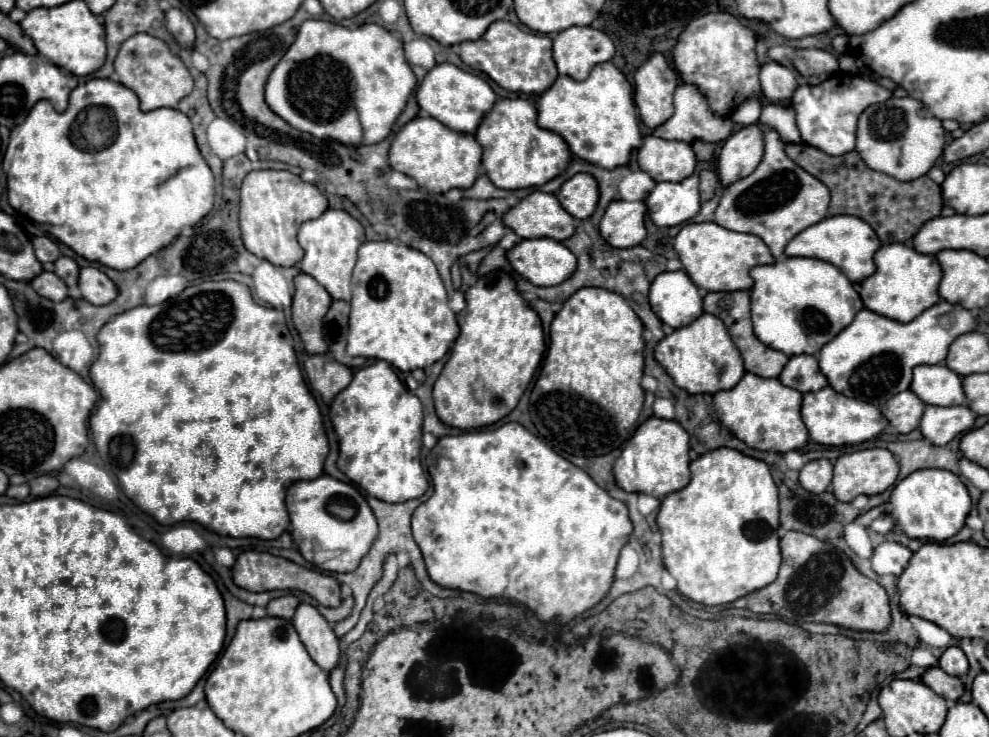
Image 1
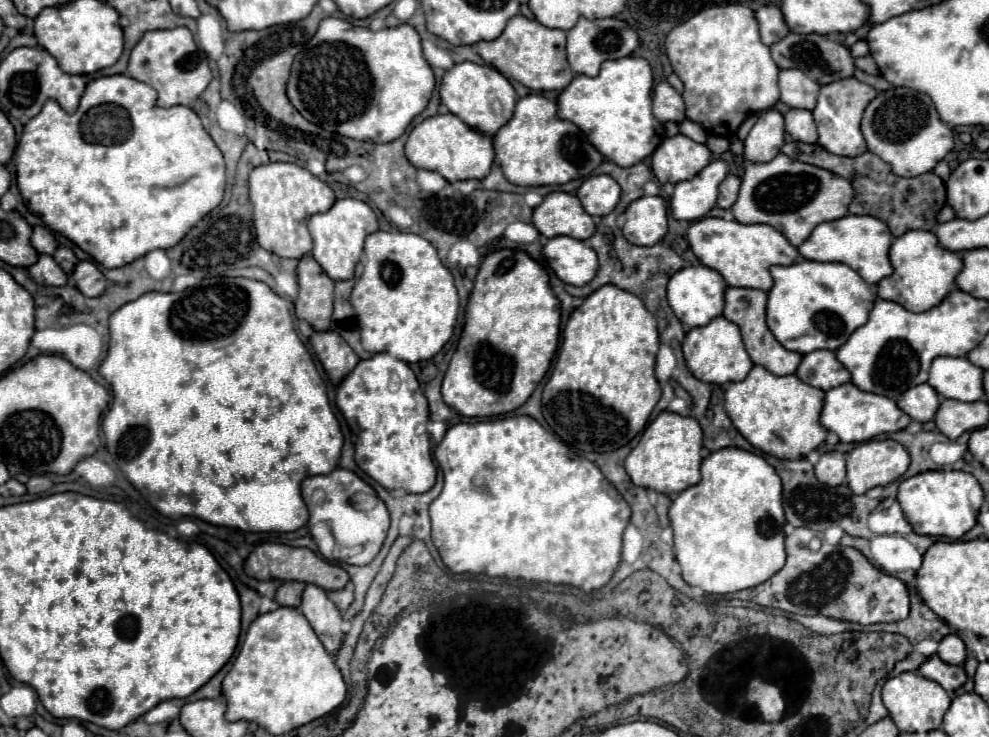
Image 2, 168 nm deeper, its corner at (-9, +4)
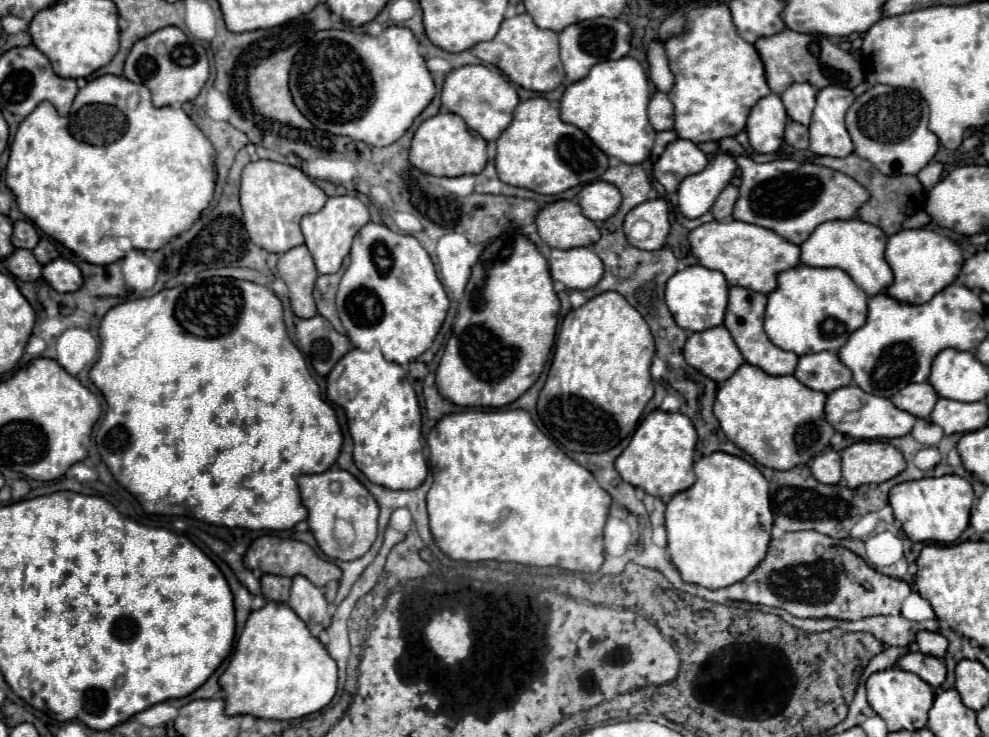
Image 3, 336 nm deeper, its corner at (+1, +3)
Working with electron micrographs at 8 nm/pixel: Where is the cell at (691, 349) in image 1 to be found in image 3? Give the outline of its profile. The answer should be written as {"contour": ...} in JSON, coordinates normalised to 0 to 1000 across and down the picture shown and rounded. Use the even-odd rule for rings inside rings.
{"contour":[[[733,442],[699,453],[691,472],[691,483],[697,497],[723,518],[735,516],[753,491]]]}

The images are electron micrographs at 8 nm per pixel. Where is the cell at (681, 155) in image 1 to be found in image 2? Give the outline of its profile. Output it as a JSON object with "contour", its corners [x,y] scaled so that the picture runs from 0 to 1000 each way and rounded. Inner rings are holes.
{"contour":[[[683,183],[668,191],[658,210],[658,232],[668,248],[687,248],[703,240],[719,218],[719,205],[697,189],[695,183]]]}

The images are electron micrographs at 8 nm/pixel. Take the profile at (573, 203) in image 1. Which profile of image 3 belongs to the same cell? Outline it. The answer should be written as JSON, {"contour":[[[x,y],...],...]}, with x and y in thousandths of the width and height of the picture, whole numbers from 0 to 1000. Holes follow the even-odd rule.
{"contour":[[[604,244],[589,252],[589,258],[583,263],[583,271],[589,290],[596,299],[610,301],[626,285],[626,277],[630,269],[628,269],[628,261],[620,250]]]}

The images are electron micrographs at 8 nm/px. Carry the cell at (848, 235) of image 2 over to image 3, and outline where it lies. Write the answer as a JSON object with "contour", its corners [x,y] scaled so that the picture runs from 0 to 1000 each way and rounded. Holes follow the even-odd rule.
{"contour":[[[842,299],[826,307],[826,312],[810,331],[810,355],[816,361],[830,364],[850,364],[854,366],[867,388],[879,402],[897,393],[903,383],[903,369],[895,353],[897,320],[891,309],[877,304],[873,299]]]}

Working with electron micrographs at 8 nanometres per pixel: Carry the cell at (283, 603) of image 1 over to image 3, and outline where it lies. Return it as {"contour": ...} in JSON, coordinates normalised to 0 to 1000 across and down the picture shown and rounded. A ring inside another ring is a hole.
{"contour":[[[276,779],[264,782],[264,801],[270,814],[288,817],[292,811],[292,798],[294,798],[294,784],[276,782]]]}

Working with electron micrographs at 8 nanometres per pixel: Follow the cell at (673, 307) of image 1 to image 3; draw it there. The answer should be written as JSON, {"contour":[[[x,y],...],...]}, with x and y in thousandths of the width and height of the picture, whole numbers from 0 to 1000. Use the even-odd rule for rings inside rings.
{"contour":[[[703,358],[676,377],[674,391],[672,391],[672,410],[674,410],[683,437],[691,448],[711,450],[715,445],[731,442],[733,421],[737,412],[737,385],[729,369],[723,369],[709,358]]]}

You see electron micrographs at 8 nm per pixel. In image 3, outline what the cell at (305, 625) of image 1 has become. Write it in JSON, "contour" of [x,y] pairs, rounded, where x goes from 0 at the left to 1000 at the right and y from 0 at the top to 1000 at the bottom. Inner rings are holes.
{"contour":[[[308,782],[296,784],[290,820],[310,847],[316,863],[323,863],[323,858],[327,858],[335,844],[333,820],[327,809],[327,801],[314,792]]]}

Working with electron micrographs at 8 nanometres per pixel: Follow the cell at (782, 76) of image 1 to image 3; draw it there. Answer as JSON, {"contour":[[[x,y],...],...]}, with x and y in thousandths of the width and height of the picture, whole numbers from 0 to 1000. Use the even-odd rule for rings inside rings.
{"contour":[[[802,114],[790,128],[790,136],[802,166],[818,171],[824,147],[824,130],[826,130],[826,119],[818,114]]]}

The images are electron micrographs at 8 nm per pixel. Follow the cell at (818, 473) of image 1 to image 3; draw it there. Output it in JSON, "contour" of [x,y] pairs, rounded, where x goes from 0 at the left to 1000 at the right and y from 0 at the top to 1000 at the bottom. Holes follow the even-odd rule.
{"contour":[[[836,611],[822,621],[820,640],[828,654],[848,657],[850,654],[850,619],[844,611]]]}

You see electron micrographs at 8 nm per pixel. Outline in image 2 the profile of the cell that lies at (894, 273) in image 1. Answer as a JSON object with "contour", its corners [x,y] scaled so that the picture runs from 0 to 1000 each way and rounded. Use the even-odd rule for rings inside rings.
{"contour":[[[917,313],[907,322],[899,338],[899,351],[903,360],[903,373],[893,376],[887,384],[887,400],[895,408],[909,411],[917,422],[931,425],[949,414],[958,398],[966,392],[966,376],[974,365],[970,343],[949,335],[947,322],[937,313]]]}

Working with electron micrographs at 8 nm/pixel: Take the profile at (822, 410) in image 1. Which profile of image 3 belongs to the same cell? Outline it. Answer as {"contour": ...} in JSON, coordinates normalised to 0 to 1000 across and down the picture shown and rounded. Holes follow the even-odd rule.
{"contour":[[[860,521],[854,526],[848,526],[836,537],[836,551],[834,551],[834,567],[840,578],[844,578],[846,586],[871,594],[871,597],[885,597],[885,594],[911,594],[921,589],[927,567],[919,559],[909,556],[903,551],[899,540],[883,537],[873,532],[869,524]]]}

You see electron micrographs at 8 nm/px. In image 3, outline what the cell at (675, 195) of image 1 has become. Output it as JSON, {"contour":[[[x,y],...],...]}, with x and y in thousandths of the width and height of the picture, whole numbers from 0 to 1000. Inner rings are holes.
{"contour":[[[727,206],[719,214],[717,225],[711,233],[695,239],[687,258],[687,285],[695,296],[707,296],[719,285],[727,261],[737,252],[745,233],[745,220],[741,209]]]}

